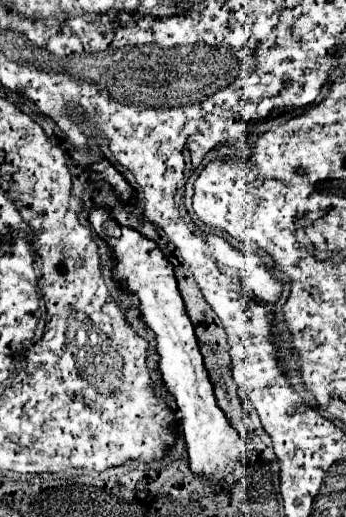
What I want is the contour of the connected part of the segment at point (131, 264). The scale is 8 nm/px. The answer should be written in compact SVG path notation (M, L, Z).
M94 209L90 213L90 223L96 229L96 233L114 247L114 257L118 261L118 267L114 271L116 281L120 281L134 297L140 301L140 311L144 323L156 333L158 339L158 355L160 355L160 371L162 379L168 385L168 391L174 395L178 411L182 413L184 421L184 441L190 457L190 469L198 475L210 477L210 481L216 485L218 491L220 479L224 479L228 485L234 485L244 477L244 467L240 463L244 443L240 441L236 429L228 423L224 411L218 407L214 389L208 377L208 371L204 369L202 355L194 337L194 327L186 315L180 291L176 287L176 277L172 265L166 261L164 253L158 249L158 245L144 237L142 233L120 227L120 235L112 237L104 231L104 223L110 219L108 209Z

